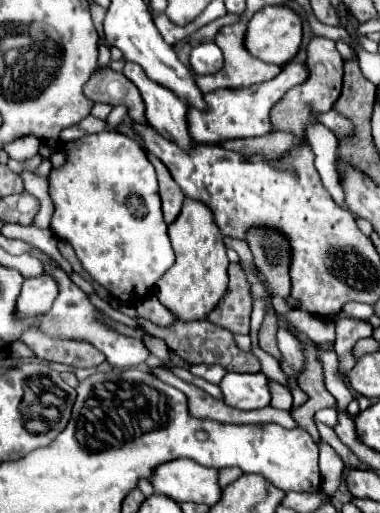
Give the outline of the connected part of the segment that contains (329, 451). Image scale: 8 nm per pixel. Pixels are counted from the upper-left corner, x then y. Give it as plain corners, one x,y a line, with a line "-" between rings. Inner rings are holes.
320,440
320,450
322,450
322,460
320,460
322,490
332,496
340,484
340,478
342,478
342,460
334,452
334,448
330,444
324,444
322,440

